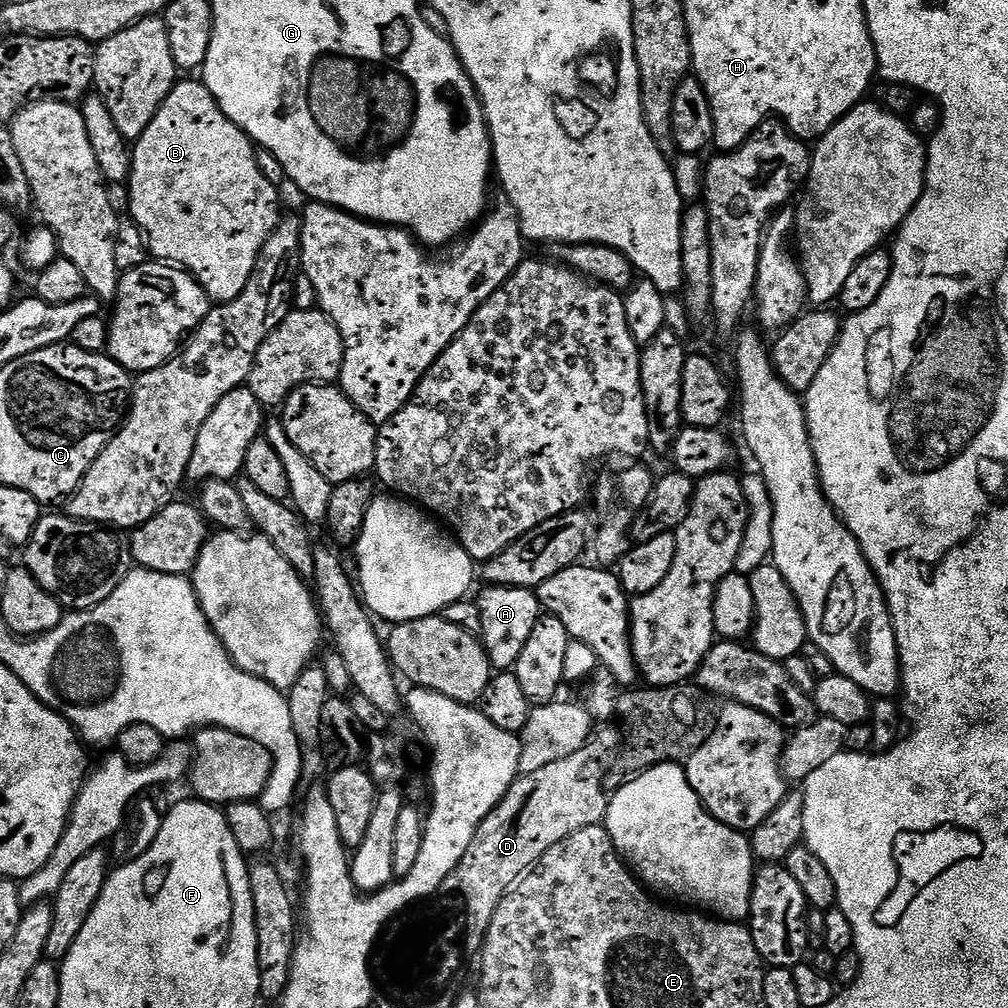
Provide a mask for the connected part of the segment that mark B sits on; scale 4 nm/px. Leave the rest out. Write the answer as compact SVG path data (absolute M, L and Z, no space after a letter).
M196 78L181 79L172 87L170 94L162 102L158 114L154 114L150 126L146 126L146 130L140 135L140 139L135 141L134 147L131 149L132 170L126 181L128 208L132 211L129 212L132 221L148 237L149 253L157 261L167 262L175 267L183 268L185 272L191 272L192 277L206 290L209 301L215 302L217 305L228 304L234 298L238 298L238 294L242 294L242 290L246 290L246 282L250 282L262 246L268 241L270 234L282 219L280 196L276 193L279 192L277 185L271 184L262 174L262 170L258 170L256 148L248 139L248 135L222 111L219 102L210 94L208 87L199 79L192 79Z

